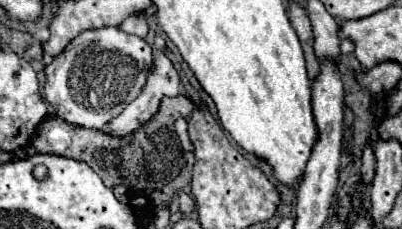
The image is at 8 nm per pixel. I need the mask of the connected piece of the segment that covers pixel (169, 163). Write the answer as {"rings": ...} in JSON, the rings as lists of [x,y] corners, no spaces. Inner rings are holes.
{"rings":[[[179,93],[177,97],[163,97],[159,111],[137,131],[133,131],[131,139],[113,137],[109,135],[109,131],[91,131],[83,127],[73,127],[65,123],[61,117],[47,117],[37,127],[35,137],[23,149],[23,153],[25,157],[33,157],[37,153],[57,153],[61,157],[83,161],[103,179],[103,183],[113,191],[113,195],[121,203],[129,203],[133,195],[149,197],[149,193],[167,185],[179,175],[183,167],[183,155],[181,155],[183,151],[181,151],[179,137],[175,135],[173,121],[177,117],[189,117],[193,109],[195,105],[183,93]]]}

